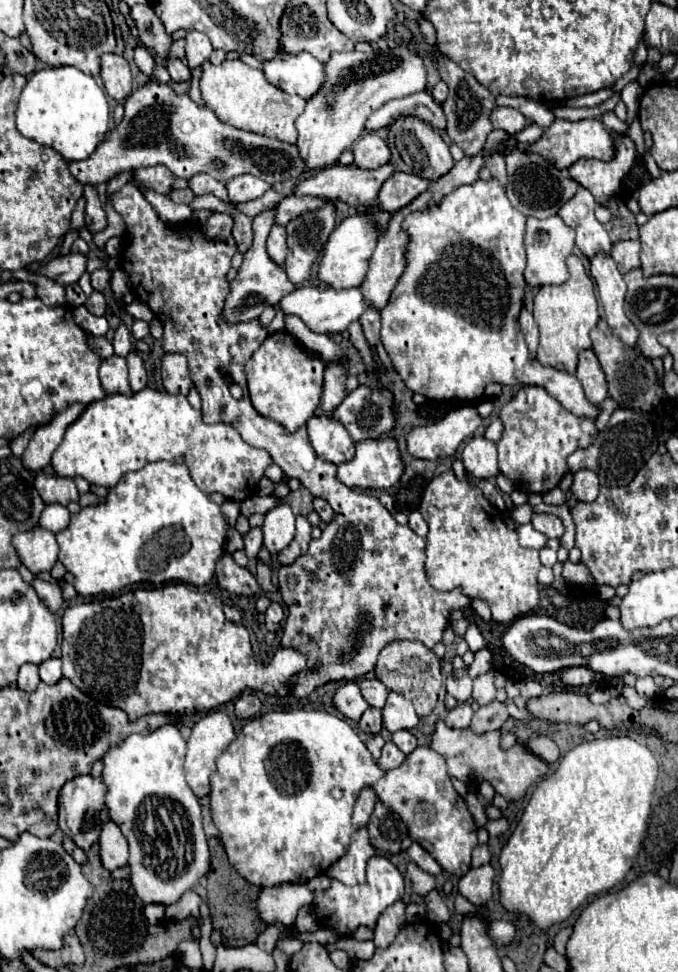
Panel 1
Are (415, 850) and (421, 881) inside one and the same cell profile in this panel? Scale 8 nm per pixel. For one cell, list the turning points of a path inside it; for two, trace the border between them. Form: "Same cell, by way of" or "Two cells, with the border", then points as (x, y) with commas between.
Two cells, with the border (409, 862), (418, 865), (418, 867), (420, 867), (422, 871), (425, 871), (426, 873), (435, 876)

